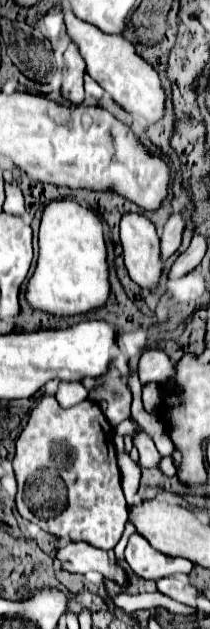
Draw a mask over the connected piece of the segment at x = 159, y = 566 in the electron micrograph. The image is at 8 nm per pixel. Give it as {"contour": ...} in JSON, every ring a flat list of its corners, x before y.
{"contour":[[138,533,130,535,124,555,130,569,142,579,160,579,160,577,170,577,174,573,188,575,192,571,190,561,154,551,154,547,150,547,146,539,140,539]]}

